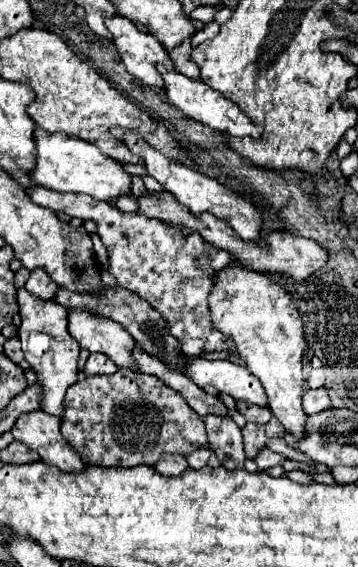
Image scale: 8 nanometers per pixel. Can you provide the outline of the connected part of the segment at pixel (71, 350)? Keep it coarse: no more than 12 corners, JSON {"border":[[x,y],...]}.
{"border":[[18,289],[18,337],[42,387],[40,409],[64,415],[80,345],[68,309]]}

